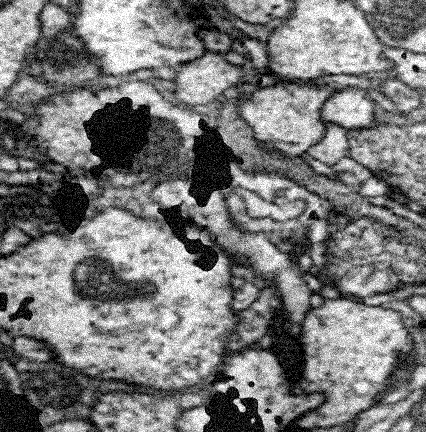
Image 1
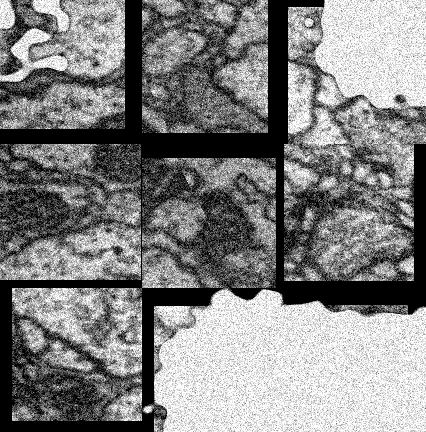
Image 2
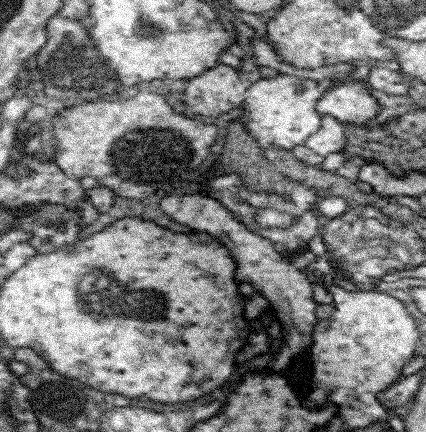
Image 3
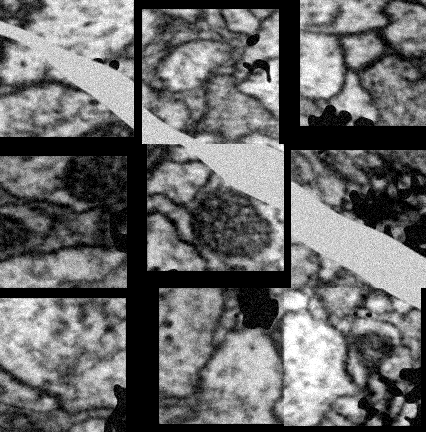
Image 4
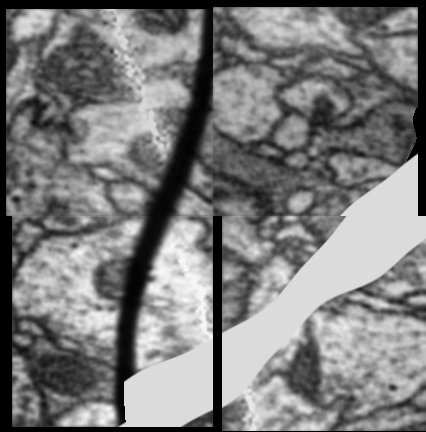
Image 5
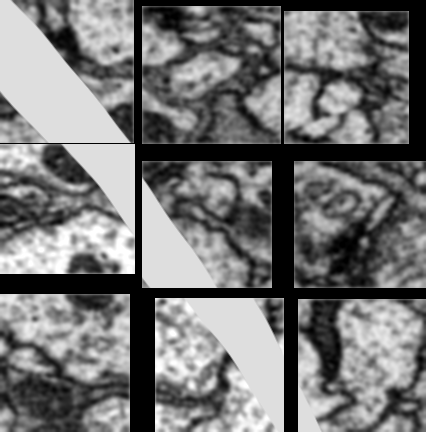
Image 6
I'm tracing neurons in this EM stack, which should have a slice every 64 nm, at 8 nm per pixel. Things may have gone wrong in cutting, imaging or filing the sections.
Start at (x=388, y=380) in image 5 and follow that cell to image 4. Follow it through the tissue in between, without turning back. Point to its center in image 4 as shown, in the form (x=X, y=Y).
(x=310, y=359)

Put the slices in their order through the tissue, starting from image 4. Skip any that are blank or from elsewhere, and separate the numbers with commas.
4, 2, 6, 1, 3, 5

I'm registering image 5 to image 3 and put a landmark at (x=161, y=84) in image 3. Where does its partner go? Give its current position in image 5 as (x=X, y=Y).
(x=174, y=67)

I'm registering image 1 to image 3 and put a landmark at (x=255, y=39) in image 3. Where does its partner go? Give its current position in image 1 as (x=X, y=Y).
(x=261, y=50)

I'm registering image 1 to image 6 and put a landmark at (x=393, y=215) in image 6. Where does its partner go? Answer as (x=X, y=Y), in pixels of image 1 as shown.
(x=345, y=222)

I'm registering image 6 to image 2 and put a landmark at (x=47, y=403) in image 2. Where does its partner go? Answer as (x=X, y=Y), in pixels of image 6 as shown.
(x=18, y=409)

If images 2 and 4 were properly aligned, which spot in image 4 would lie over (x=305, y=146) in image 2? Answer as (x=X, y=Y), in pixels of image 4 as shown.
(x=340, y=155)

